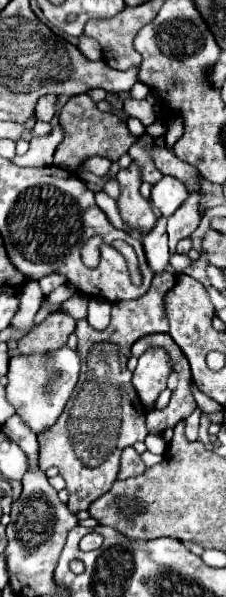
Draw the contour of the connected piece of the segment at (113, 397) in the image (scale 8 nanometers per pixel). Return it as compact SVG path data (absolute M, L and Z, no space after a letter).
M163 271L153 277L153 287L141 299L113 303L111 323L103 331L89 327L85 319L77 323L77 353L81 359L79 383L57 423L45 431L45 435L39 435L39 465L41 469L49 469L53 465L59 467L59 475L67 483L67 507L71 513L87 511L95 499L111 489L117 481L121 451L143 441L149 433L145 427L145 407L131 385L127 361L131 357L131 345L137 339L153 331L169 331L163 297L173 289L175 281L177 277L173 273Z

